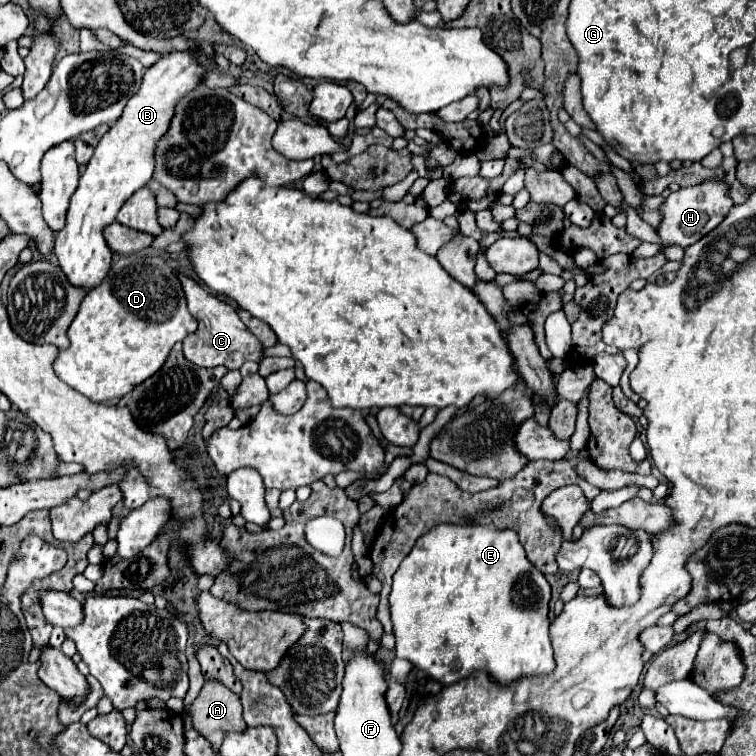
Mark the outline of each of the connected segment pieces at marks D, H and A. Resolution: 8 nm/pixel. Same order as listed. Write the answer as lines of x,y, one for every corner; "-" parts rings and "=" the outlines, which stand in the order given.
133,253
115,261
105,281
101,281
85,295
85,299
81,301
81,309
77,311
69,327
71,345
57,351
53,369
61,381
65,381
69,387
83,393
95,403
119,401
135,385
151,377
165,363
171,347
177,341
183,341
195,329
197,321
185,305
185,295
179,279
175,277
175,269
171,269
157,253
=
705,181
695,187
685,187
679,191
673,191
661,205
661,225
657,229
657,235
663,245
681,245
687,247
701,237
705,237
711,229
715,229
729,209
733,207
731,197
727,195
727,187
717,181
=
207,679
193,701
183,713
189,711
193,729
207,737
217,749
227,731
243,731
247,725
241,717
241,701
237,693
231,693
221,681

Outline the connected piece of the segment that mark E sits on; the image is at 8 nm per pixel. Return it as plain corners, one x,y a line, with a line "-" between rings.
437,525
419,541
413,545
411,553
401,561
399,569
393,575
393,589
389,593
389,615
393,623
393,635
397,639
395,655
399,659
407,659
413,663
413,667
425,671
441,685
449,685
468,677
474,671
487,671
487,675
497,681
499,685
511,685
523,677
535,677
535,675
547,675
555,669
553,649
551,649
551,637
549,637
549,601
551,601
551,587
539,569
527,561
527,555
519,543
519,537
515,531
499,531
493,525

